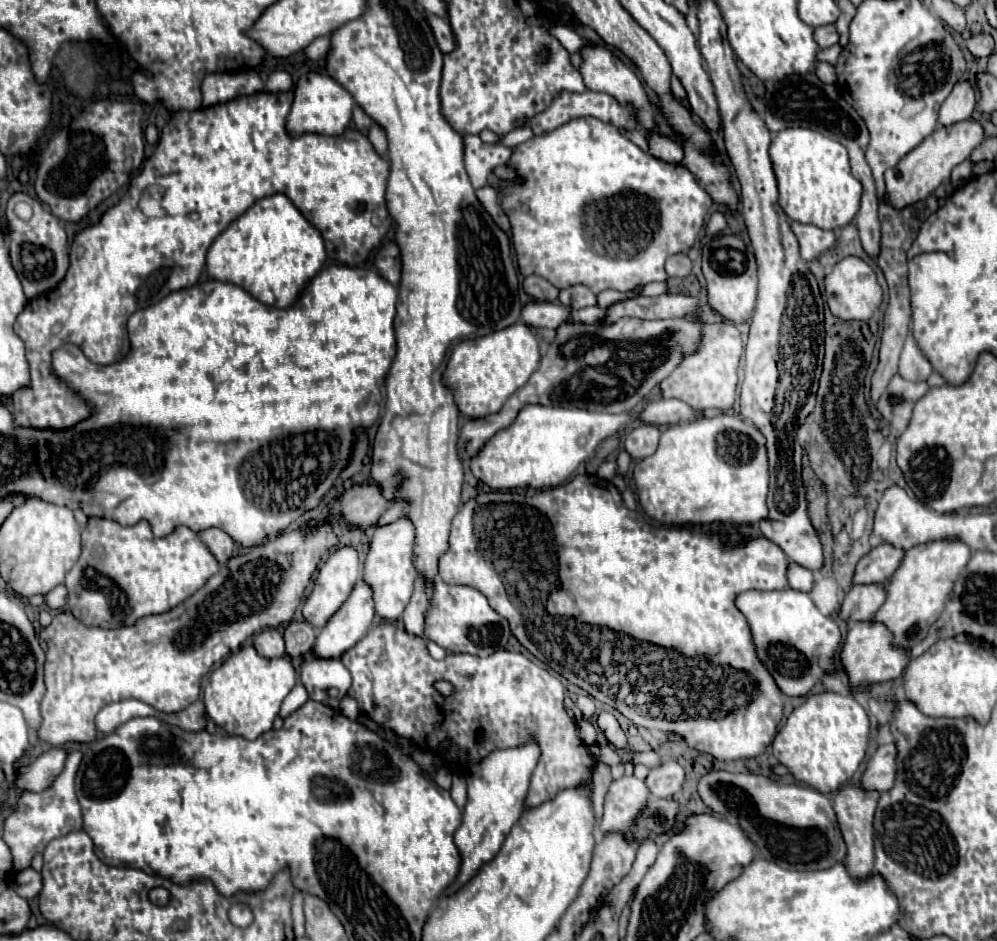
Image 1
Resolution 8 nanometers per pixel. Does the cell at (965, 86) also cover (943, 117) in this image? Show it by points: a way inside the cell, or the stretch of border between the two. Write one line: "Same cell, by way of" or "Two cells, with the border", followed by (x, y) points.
Same cell, by way of (957, 102)

